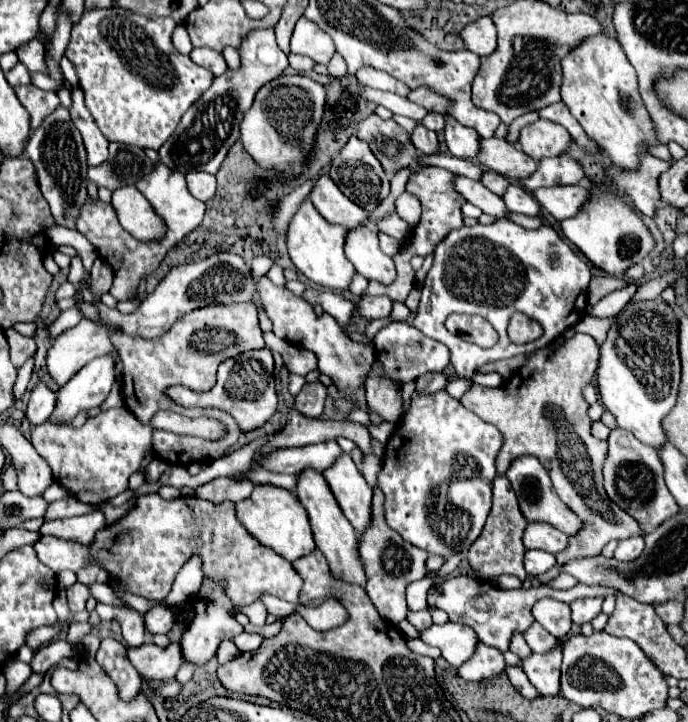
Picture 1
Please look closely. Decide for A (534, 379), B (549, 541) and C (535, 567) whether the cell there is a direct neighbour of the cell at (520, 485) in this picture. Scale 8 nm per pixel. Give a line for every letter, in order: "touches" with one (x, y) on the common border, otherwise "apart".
A: touches (548, 475)
B: touches (551, 526)
C: apart

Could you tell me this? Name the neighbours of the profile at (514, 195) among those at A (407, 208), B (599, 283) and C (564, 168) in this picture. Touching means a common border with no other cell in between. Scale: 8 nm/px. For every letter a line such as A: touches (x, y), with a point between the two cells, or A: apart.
A: apart
B: apart
C: touches (524, 187)

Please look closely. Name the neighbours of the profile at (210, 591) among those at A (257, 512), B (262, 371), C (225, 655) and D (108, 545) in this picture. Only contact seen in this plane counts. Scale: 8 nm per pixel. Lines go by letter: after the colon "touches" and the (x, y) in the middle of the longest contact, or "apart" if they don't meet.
A: apart
B: apart
C: touches (221, 642)
D: touches (223, 589)

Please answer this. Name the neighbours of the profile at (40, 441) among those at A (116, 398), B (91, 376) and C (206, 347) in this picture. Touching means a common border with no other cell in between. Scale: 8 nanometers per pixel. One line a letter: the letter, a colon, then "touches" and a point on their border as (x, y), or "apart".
A: touches (112, 408)
B: touches (58, 424)
C: touches (135, 415)

